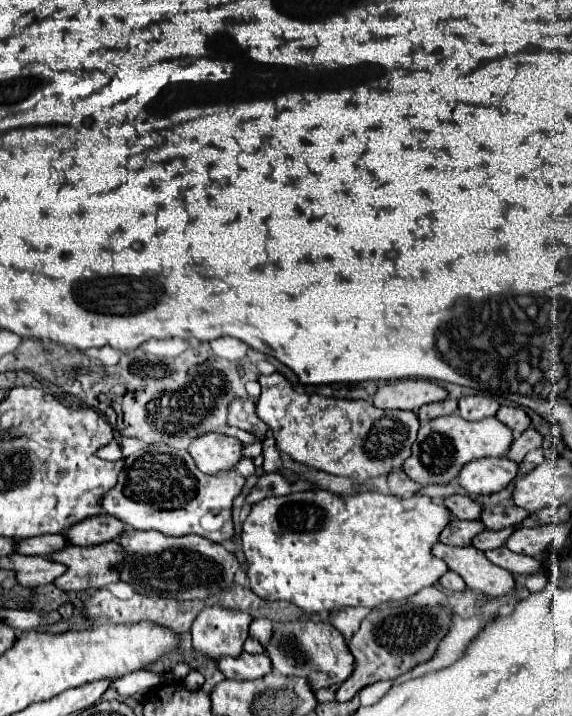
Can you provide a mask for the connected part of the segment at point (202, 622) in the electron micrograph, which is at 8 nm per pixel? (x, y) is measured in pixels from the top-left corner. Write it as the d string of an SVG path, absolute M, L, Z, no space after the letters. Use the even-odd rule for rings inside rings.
M220 606L204 608L192 624L194 650L220 660L224 656L240 656L244 640L248 638L250 616L246 612L226 610Z

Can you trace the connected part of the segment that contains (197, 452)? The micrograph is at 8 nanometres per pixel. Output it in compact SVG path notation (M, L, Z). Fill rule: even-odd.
M210 432L192 440L188 452L196 460L196 466L206 474L218 474L234 470L234 466L244 458L244 444L232 436Z

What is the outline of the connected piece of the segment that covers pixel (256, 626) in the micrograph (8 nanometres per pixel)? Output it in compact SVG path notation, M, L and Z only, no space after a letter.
M256 618L250 624L250 636L256 638L258 642L262 642L264 646L268 646L268 640L272 640L274 630L272 630L272 620L268 618Z

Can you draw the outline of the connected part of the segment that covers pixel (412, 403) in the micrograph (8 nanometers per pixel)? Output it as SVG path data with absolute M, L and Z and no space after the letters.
M398 380L394 384L378 386L374 394L376 408L398 408L398 410L412 410L418 412L428 402L446 400L448 392L430 382L430 380Z

